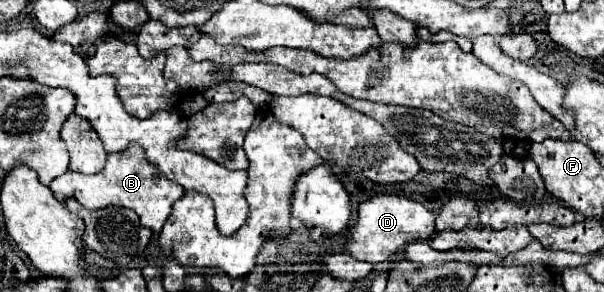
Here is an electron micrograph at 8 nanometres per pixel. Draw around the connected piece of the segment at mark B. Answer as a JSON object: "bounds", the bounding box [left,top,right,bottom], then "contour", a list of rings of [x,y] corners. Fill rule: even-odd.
{"bounds":[51,151,185,233],"contour":[[[125,151],[125,153],[109,153],[107,155],[107,165],[101,173],[95,175],[85,175],[77,171],[67,171],[61,177],[57,177],[51,185],[51,191],[61,197],[75,197],[83,207],[87,209],[103,209],[109,205],[119,205],[119,207],[129,207],[137,211],[141,217],[141,225],[149,227],[151,231],[159,233],[167,217],[171,215],[171,207],[177,199],[183,197],[185,189],[167,177],[159,175],[159,171],[145,161],[145,155],[139,151]]]}

